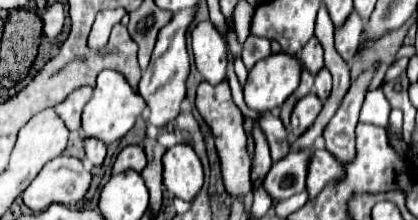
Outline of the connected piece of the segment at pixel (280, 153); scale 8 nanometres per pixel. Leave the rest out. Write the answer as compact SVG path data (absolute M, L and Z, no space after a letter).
M265 111L259 115L257 123L259 123L263 135L267 137L267 143L271 149L271 159L279 161L281 157L285 157L289 151L289 143L287 143L287 133L285 133L281 119L275 117L271 111Z

